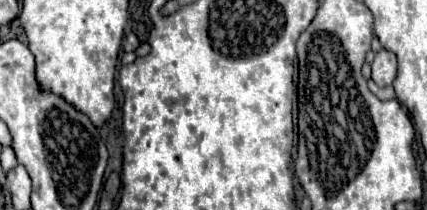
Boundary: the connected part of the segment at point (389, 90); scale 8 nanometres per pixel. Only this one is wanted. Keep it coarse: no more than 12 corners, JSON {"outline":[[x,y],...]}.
{"outline":[[369,79],[369,91],[389,101],[395,97],[393,87],[377,87]]}

